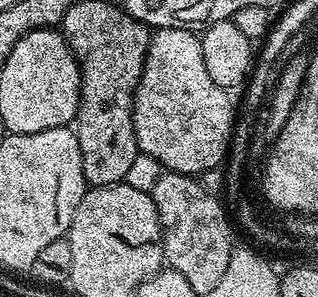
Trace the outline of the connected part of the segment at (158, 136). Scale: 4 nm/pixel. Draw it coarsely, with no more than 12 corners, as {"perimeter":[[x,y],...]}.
{"perimeter":[[186,26],[155,29],[134,90],[141,153],[202,176],[236,106]]}

